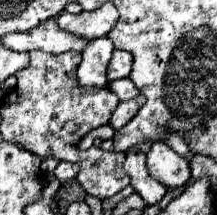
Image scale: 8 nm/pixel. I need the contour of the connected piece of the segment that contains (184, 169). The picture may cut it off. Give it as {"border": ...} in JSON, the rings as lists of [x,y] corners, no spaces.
{"border":[[[164,142],[152,144],[152,150],[148,152],[148,172],[170,190],[182,186],[190,178],[188,162]]]}

